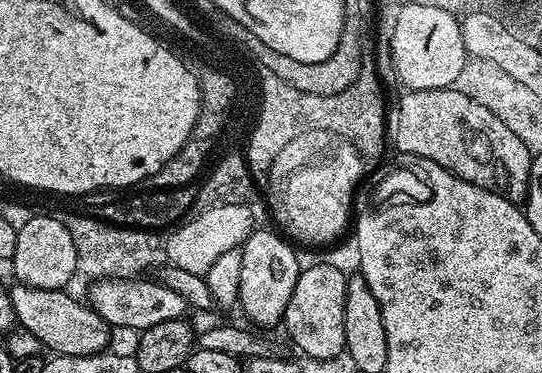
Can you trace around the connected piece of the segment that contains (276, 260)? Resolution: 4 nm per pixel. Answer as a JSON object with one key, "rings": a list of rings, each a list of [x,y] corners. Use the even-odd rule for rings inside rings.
{"rings":[[[274,229],[271,231],[253,230],[240,248],[243,253],[243,265],[240,270],[240,293],[237,306],[242,307],[243,313],[255,323],[253,324],[255,328],[274,327],[277,323],[279,326],[285,320],[288,301],[292,301],[292,289],[298,280],[300,262],[298,263],[297,253],[293,251],[295,248]]]}

